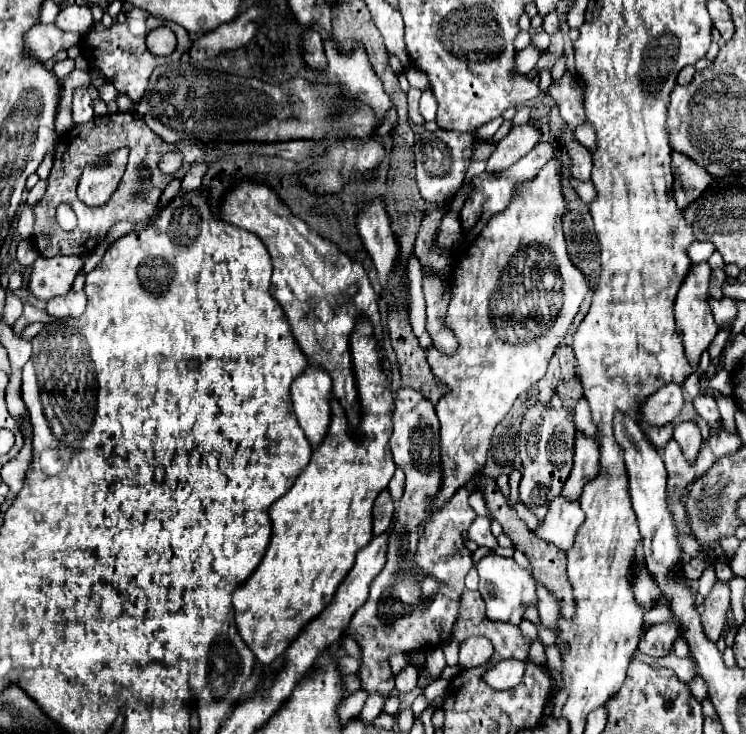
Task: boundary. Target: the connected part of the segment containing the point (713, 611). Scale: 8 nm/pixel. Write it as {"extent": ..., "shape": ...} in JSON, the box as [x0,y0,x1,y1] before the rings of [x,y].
{"extent":[700,580,730,642],"shape":[[[718,580],[714,584],[712,592],[704,598],[704,604],[700,610],[702,628],[710,642],[716,642],[720,638],[728,608],[730,608],[730,586],[728,586],[728,582]]]}

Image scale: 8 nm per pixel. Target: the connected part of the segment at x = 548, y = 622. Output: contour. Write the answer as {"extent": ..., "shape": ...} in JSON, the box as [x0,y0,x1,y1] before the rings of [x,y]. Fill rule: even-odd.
{"extent":[538,584,560,632],"shape":[[[538,584],[538,600],[542,600],[542,602],[538,602],[538,610],[540,610],[540,620],[542,620],[542,624],[544,624],[546,628],[550,628],[552,632],[556,632],[556,616],[558,616],[558,612],[560,612],[556,596],[554,596],[550,590],[546,590],[544,586]]]}

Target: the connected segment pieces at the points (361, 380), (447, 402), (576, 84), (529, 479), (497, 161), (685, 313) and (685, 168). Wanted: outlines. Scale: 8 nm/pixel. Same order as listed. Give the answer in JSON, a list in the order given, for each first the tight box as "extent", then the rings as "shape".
[{"extent":[232,322,396,665],"shape":[[[358,322],[352,340],[352,362],[356,370],[358,396],[362,404],[362,422],[358,430],[350,430],[344,408],[332,398],[332,424],[326,434],[326,440],[312,454],[308,468],[298,476],[298,482],[274,502],[270,508],[272,520],[272,538],[270,546],[254,570],[254,574],[242,582],[232,594],[232,606],[236,612],[236,626],[246,646],[254,654],[262,654],[262,664],[269,665],[283,654],[290,642],[302,632],[302,628],[312,622],[326,606],[332,602],[336,588],[352,570],[356,552],[372,540],[372,504],[382,488],[388,486],[394,476],[396,464],[390,454],[390,434],[392,434],[392,408],[394,398],[388,388],[386,376],[380,368],[380,348],[374,338],[370,322]]]},{"extent":[428,158,586,508],"shape":[[[552,158],[534,180],[522,184],[516,190],[514,200],[510,202],[510,206],[502,212],[496,214],[494,218],[490,218],[490,222],[486,224],[486,230],[482,232],[482,238],[478,238],[478,242],[474,242],[474,246],[470,246],[470,254],[466,254],[466,258],[462,258],[462,262],[458,264],[458,268],[454,270],[454,298],[450,302],[450,310],[446,314],[446,326],[450,326],[450,330],[454,330],[460,346],[458,350],[446,358],[444,354],[440,354],[436,348],[430,348],[428,352],[428,364],[432,368],[432,374],[440,378],[440,382],[444,382],[450,388],[450,394],[440,398],[440,402],[436,404],[436,414],[440,420],[440,454],[442,454],[442,486],[438,490],[438,494],[430,500],[428,508],[442,508],[446,502],[450,502],[450,498],[456,494],[458,488],[466,486],[474,476],[478,476],[482,472],[482,468],[486,466],[486,454],[490,448],[490,438],[492,432],[496,428],[496,424],[508,414],[508,410],[512,408],[514,400],[526,392],[532,384],[536,384],[544,374],[546,374],[546,366],[556,350],[556,346],[562,342],[562,338],[566,336],[574,316],[578,314],[578,308],[582,304],[582,300],[586,298],[586,280],[584,274],[570,262],[568,252],[566,252],[566,242],[564,242],[564,232],[562,232],[562,216],[564,216],[564,208],[566,208],[566,200],[562,194],[562,184],[560,184],[560,170],[562,168],[562,160],[560,158]]]},{"extent":[546,70,586,130],"shape":[[[566,70],[556,84],[550,84],[546,94],[558,104],[562,120],[574,130],[586,122],[584,116],[584,88],[574,72]]]},{"extent":[520,402,576,522],"shape":[[[540,402],[532,404],[526,410],[526,416],[520,428],[520,456],[522,456],[520,498],[530,510],[534,510],[534,514],[538,514],[540,522],[546,516],[548,504],[556,496],[560,496],[562,486],[572,470],[574,438],[576,438],[576,424],[570,410],[552,408]]]},{"extent":[488,122,538,172],"shape":[[[532,122],[526,124],[514,124],[510,132],[496,144],[496,149],[492,156],[488,158],[488,172],[502,172],[506,166],[512,166],[528,154],[536,144],[538,144],[538,128]]]},{"extent":[674,262,718,368],"shape":[[[704,262],[704,264],[692,264],[692,270],[686,276],[686,282],[682,284],[682,290],[678,292],[676,306],[674,306],[676,314],[678,314],[678,326],[680,326],[680,332],[682,332],[682,342],[684,342],[686,358],[688,358],[688,362],[694,368],[700,364],[700,356],[708,350],[710,342],[718,334],[718,324],[714,322],[714,316],[712,316],[710,306],[708,306],[710,276],[712,276],[712,268],[710,268],[708,262]]]},{"extent":[672,152,714,210],"shape":[[[674,152],[672,170],[674,170],[674,196],[680,210],[686,210],[694,200],[698,200],[714,180],[704,168],[700,168],[694,160],[690,160],[682,152]]]}]

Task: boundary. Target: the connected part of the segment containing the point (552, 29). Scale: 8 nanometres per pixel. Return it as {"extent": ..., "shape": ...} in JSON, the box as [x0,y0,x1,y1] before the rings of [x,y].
{"extent":[542,12,560,34],"shape":[[[550,12],[546,16],[542,16],[542,28],[548,32],[548,34],[556,34],[558,28],[560,28],[560,22],[558,22],[558,16],[556,12]]]}

